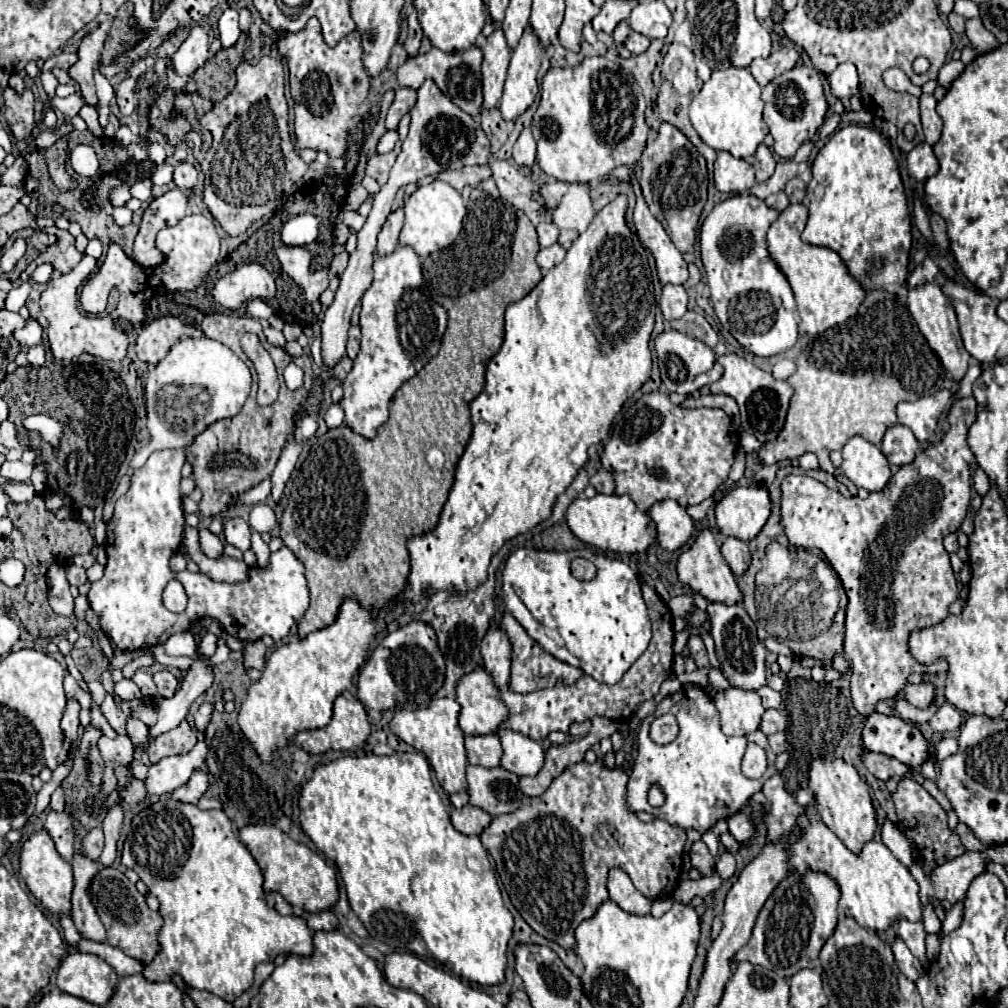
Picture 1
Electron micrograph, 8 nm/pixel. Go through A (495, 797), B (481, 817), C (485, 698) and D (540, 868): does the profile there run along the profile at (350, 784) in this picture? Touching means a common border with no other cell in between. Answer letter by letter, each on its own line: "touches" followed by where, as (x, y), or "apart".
A: apart
B: touches (458, 830)
C: apart
D: touches (482, 844)

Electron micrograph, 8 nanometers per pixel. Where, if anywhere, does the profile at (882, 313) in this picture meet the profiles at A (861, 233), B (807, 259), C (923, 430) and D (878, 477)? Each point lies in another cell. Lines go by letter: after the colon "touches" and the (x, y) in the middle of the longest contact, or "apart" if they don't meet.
A: touches (881, 290)
B: touches (844, 321)
C: touches (912, 401)
D: touches (863, 437)

